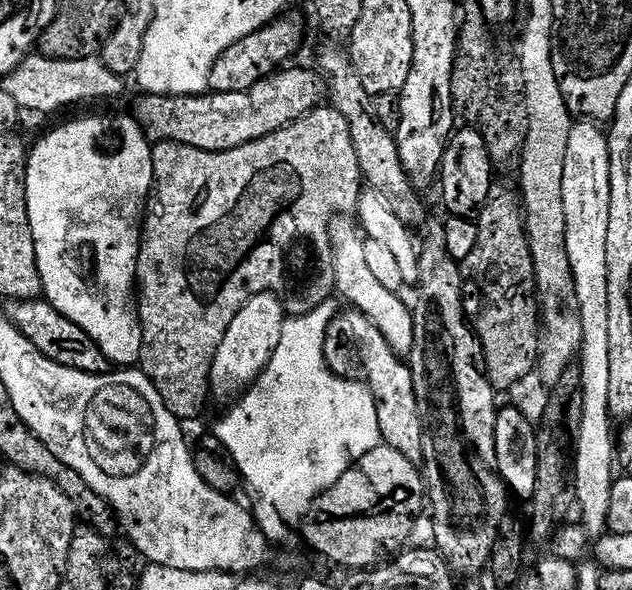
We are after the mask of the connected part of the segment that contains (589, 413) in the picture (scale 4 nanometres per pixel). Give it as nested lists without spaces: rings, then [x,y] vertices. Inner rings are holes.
[[[577,121],[570,127],[568,148],[565,151],[564,177],[561,183],[564,199],[565,245],[572,265],[576,284],[578,309],[581,314],[582,348],[578,367],[584,396],[584,414],[576,438],[572,478],[576,489],[577,507],[582,527],[587,537],[599,539],[607,533],[607,514],[611,509],[611,496],[616,479],[616,434],[612,432],[613,417],[610,415],[611,382],[609,379],[608,339],[608,223],[611,213],[611,154],[609,137],[593,121]]]

